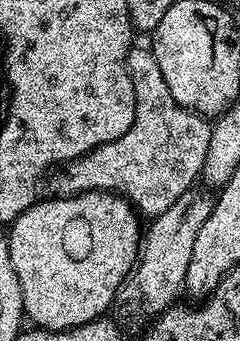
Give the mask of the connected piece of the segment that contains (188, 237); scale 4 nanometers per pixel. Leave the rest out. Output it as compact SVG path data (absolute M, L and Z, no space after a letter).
M207 188L187 190L170 208L165 208L146 227L141 238L139 256L131 274L123 281L117 295L117 306L123 309L127 318L147 318L154 320L170 306L176 305L175 298L185 290L185 272L189 272L189 259L193 257L193 243L197 240L197 232L201 232L201 224L209 220L209 212L213 212L215 198Z

